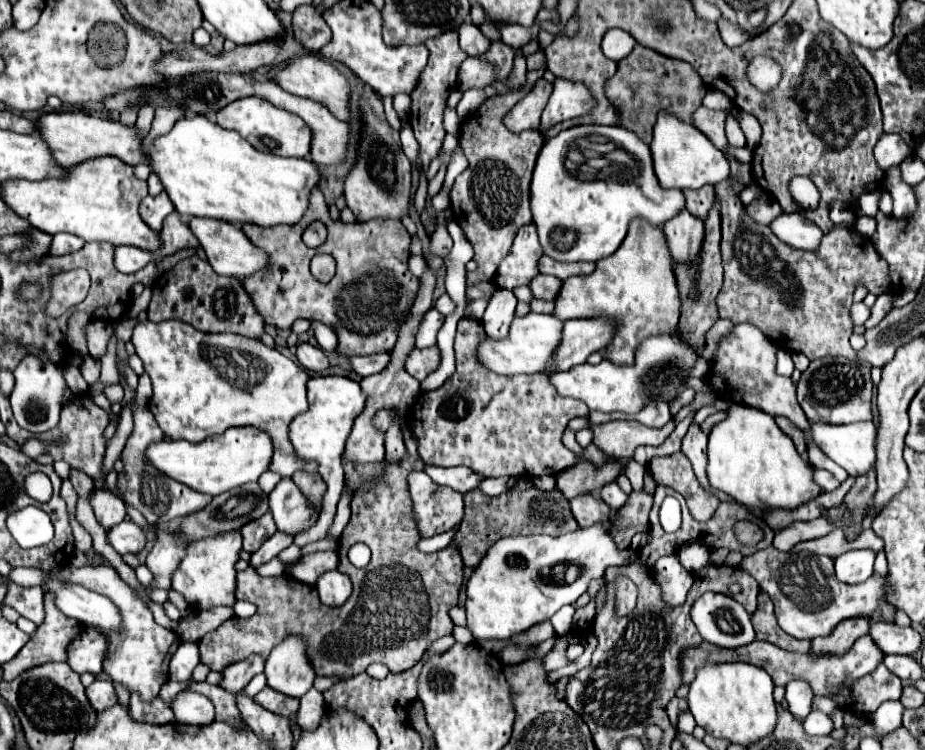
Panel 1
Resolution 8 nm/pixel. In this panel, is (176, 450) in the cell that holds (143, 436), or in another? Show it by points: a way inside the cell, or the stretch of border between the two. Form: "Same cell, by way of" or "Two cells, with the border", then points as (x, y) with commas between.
Two cells, with the border (166, 439), (152, 443), (145, 450), (145, 460), (158, 471), (161, 471), (161, 474), (190, 488)

